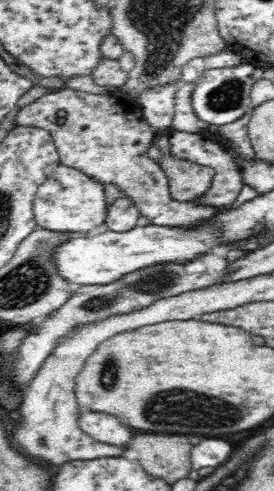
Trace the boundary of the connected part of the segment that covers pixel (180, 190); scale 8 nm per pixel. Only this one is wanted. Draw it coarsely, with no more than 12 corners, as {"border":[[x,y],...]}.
{"border":[[157,134],[158,163],[173,200],[191,201],[211,186],[211,167],[171,157]]}

